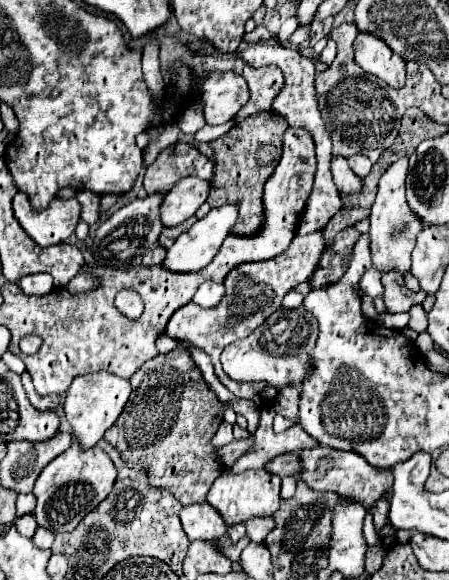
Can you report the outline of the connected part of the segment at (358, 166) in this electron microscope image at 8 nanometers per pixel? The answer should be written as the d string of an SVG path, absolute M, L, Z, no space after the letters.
M362 154L350 156L350 158L348 158L348 164L350 164L352 172L354 172L356 176L360 176L360 178L364 178L364 176L370 172L370 168L372 168L370 158L368 158L368 156L362 156Z

